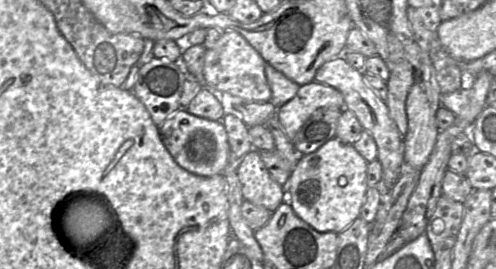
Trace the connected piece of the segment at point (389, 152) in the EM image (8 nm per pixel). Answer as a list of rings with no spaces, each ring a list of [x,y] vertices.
[[[344,53],[318,68],[314,80],[339,90],[344,98],[344,108],[352,111],[363,130],[372,135],[377,145],[377,160],[382,165],[382,184],[386,189],[391,189],[401,173],[403,164],[406,163],[404,162],[403,136],[391,118],[386,102],[366,83],[363,70],[355,69],[346,61]]]

